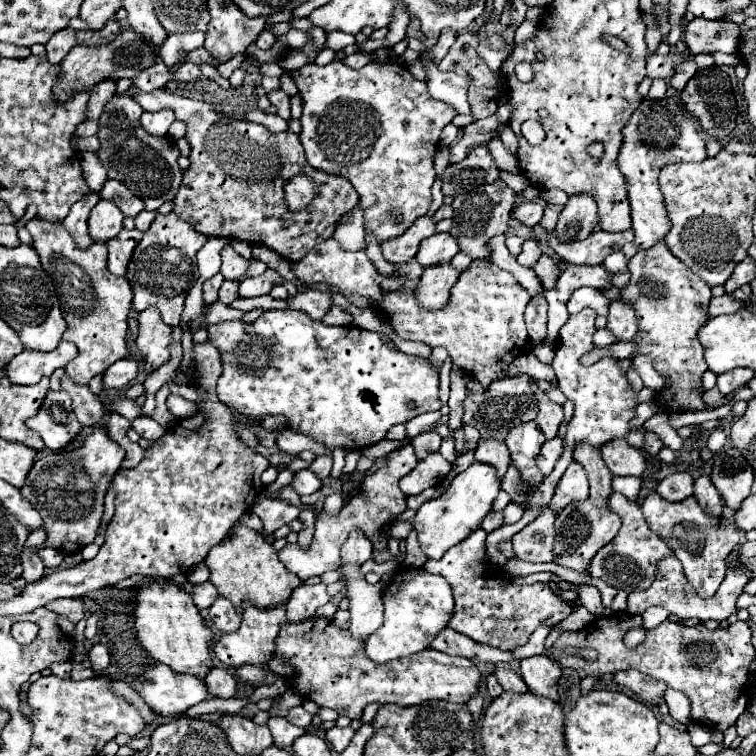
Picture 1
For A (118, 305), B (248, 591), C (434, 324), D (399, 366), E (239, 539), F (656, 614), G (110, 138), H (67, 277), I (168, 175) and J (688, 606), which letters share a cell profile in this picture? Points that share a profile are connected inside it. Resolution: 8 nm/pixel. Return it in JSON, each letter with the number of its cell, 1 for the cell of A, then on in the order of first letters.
{"A":1,"B":2,"C":3,"D":4,"E":2,"F":5,"G":6,"H":1,"I":6,"J":7}

